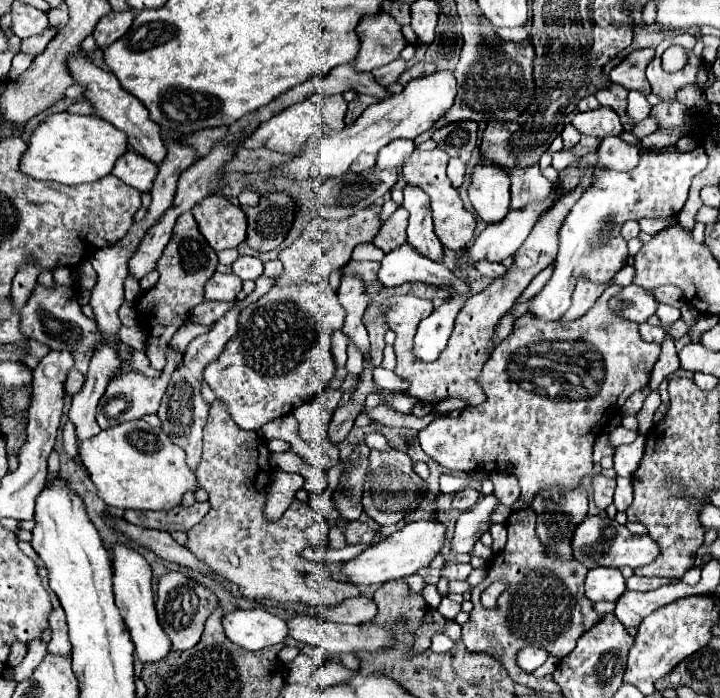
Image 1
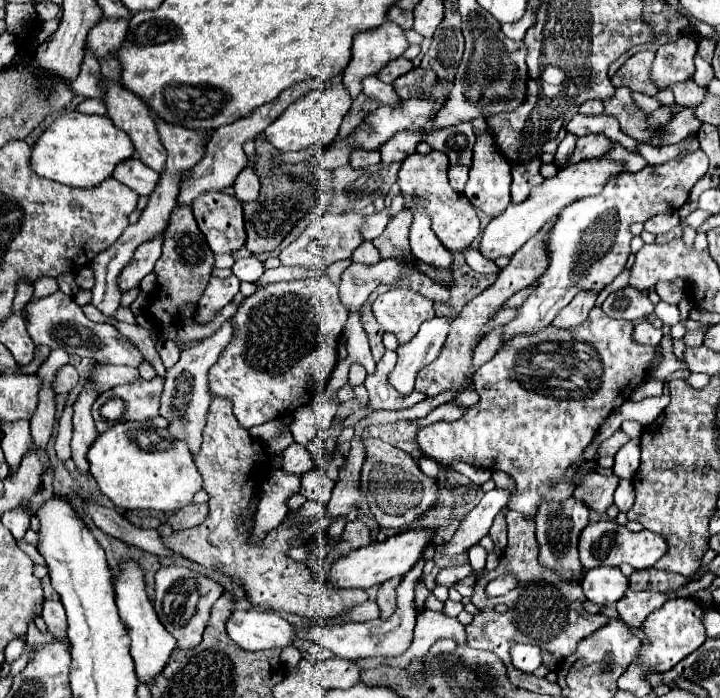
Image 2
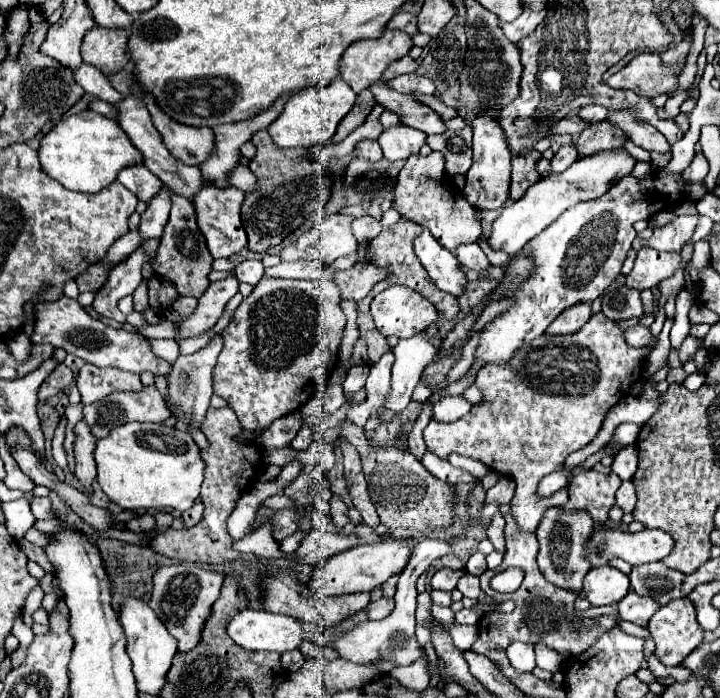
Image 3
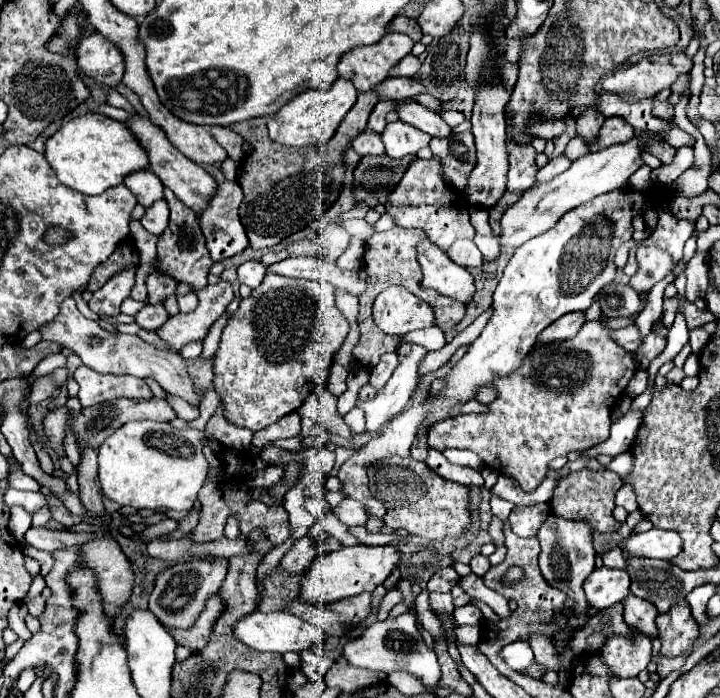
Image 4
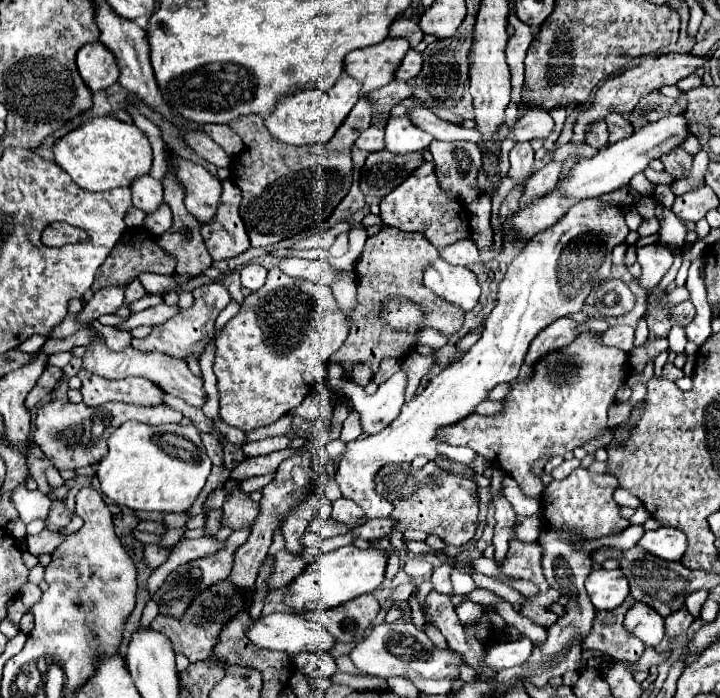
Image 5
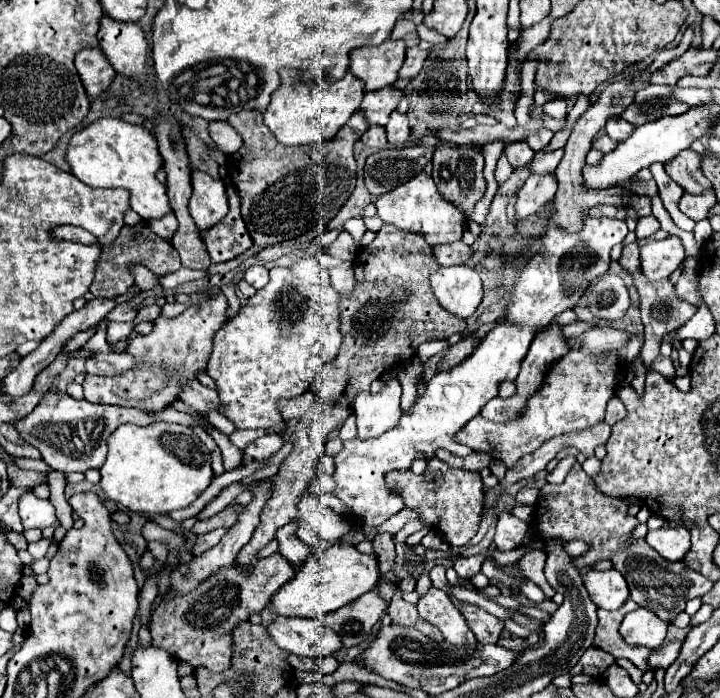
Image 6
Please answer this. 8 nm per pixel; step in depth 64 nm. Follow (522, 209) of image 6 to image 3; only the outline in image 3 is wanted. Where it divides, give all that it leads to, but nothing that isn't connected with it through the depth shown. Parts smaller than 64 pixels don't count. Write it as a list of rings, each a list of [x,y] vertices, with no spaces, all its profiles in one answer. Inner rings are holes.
[[[572,142],[564,144],[552,158],[552,172],[564,172],[576,158],[578,158],[578,152],[576,152],[574,144]]]

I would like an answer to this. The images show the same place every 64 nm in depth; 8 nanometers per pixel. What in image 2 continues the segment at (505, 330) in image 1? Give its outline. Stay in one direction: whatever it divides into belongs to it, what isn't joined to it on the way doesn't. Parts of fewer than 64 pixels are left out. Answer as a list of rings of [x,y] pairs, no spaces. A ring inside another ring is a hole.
[[[499,325],[481,339],[480,344],[478,344],[474,351],[472,361],[474,372],[476,372],[480,366],[491,360],[501,347],[503,343],[502,331],[503,325]]]

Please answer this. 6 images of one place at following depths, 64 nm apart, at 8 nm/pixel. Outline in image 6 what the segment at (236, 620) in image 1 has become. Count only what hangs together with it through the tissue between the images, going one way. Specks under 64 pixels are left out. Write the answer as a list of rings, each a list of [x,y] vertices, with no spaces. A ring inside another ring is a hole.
[[[282,616],[276,618],[266,630],[278,648],[296,656],[322,658],[334,654],[342,646],[338,634],[314,618]]]

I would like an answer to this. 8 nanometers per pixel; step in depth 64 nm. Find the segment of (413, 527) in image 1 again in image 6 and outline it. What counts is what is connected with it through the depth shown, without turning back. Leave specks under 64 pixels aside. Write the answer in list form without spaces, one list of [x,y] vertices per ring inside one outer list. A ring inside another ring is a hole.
[[[336,544],[330,550],[316,550],[310,554],[306,564],[300,566],[298,574],[272,596],[272,610],[278,616],[318,618],[342,608],[368,590],[374,590],[378,582],[380,568],[376,554],[362,554],[352,544]]]

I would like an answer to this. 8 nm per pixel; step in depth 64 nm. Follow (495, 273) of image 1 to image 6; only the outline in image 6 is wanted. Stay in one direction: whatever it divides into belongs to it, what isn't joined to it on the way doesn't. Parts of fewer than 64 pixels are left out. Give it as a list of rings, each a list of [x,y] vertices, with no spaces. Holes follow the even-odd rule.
[[[456,242],[456,244],[444,244],[444,246],[436,246],[434,248],[436,260],[444,266],[452,266],[452,264],[468,264],[472,260],[472,248],[464,242]]]

